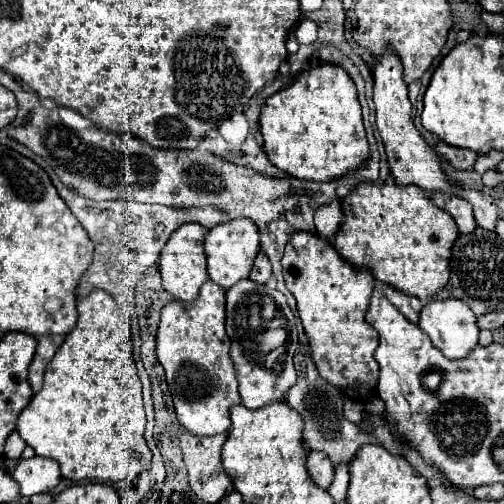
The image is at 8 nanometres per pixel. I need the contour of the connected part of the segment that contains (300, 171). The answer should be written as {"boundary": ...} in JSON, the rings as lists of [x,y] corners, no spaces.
{"boundary":[[[332,64],[302,72],[294,84],[272,94],[262,106],[260,132],[268,160],[300,180],[330,182],[352,174],[370,158],[356,86],[340,66]]]}

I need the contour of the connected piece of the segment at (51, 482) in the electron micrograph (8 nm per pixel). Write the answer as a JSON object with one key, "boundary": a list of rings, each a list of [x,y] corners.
{"boundary":[[[40,456],[18,460],[18,466],[12,476],[20,484],[20,492],[24,498],[52,492],[60,482],[58,464],[50,458],[40,458]]]}

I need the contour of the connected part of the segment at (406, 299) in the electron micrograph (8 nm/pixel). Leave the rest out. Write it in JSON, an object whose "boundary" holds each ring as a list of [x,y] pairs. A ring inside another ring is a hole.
{"boundary":[[[384,286],[384,294],[386,298],[410,320],[410,322],[418,322],[420,318],[420,310],[422,310],[422,302],[418,298],[412,298],[412,296],[406,296],[402,294],[400,290],[392,288],[392,286]]]}

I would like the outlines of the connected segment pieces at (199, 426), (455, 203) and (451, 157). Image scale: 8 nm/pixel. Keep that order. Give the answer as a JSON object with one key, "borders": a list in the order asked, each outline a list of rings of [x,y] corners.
{"borders":[[[[208,280],[194,302],[168,302],[156,334],[156,358],[166,370],[178,422],[196,436],[214,436],[230,430],[230,408],[240,404],[238,382],[230,360],[226,322],[226,292]]],[[[432,192],[430,198],[438,208],[446,210],[454,218],[454,222],[458,224],[460,234],[470,234],[476,228],[476,220],[474,220],[470,202],[466,202],[466,200],[458,198],[458,196],[452,196],[452,194],[450,196],[442,194],[442,192]]],[[[440,142],[440,144],[436,146],[436,150],[438,150],[438,154],[442,154],[442,156],[448,160],[448,164],[450,164],[452,168],[456,168],[456,170],[472,170],[472,166],[474,166],[474,162],[476,162],[476,158],[478,158],[478,154],[472,152],[472,150],[454,148],[454,146],[448,146],[448,144],[444,144],[444,142]]]]}

